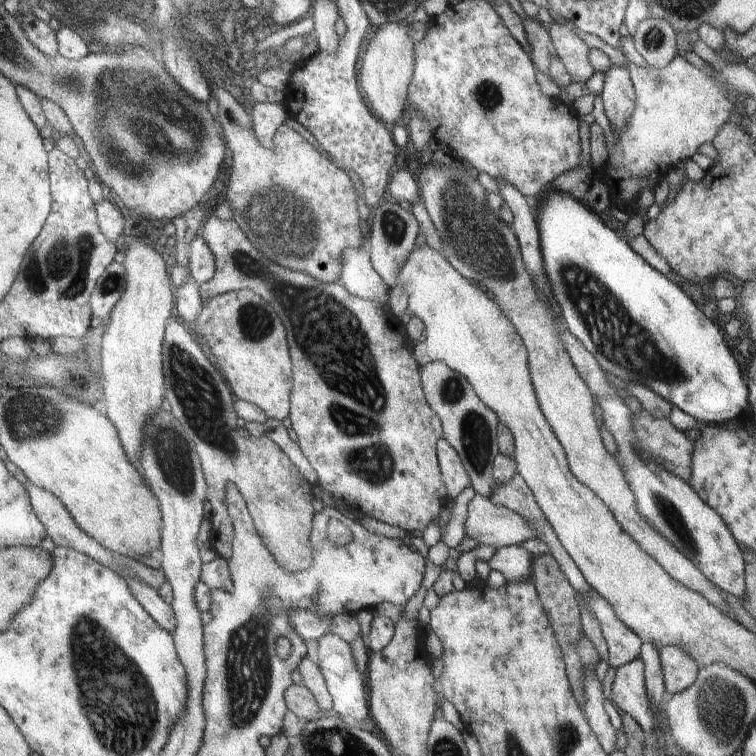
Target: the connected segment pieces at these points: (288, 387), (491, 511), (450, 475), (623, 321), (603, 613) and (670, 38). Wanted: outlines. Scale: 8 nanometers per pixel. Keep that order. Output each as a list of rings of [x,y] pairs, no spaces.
[[[250,289],[217,296],[202,310],[195,321],[197,330],[208,342],[236,398],[257,404],[269,418],[291,418],[295,370],[288,328],[277,309]]]
[[[480,494],[469,504],[466,534],[498,549],[539,538],[537,526],[522,513],[498,506]]]
[[[446,438],[439,443],[439,459],[446,484],[449,488],[450,501],[456,500],[473,480],[456,447]]]
[[[550,191],[541,200],[538,211],[538,222],[541,228],[542,252],[544,253],[544,265],[546,276],[549,277],[550,288],[557,302],[559,312],[565,321],[564,326],[594,355],[606,374],[611,374],[626,383],[642,383],[646,388],[652,389],[671,405],[678,406],[682,412],[690,414],[699,425],[722,424],[733,420],[736,416],[742,416],[748,408],[747,396],[749,388],[744,380],[746,375],[742,373],[738,363],[732,356],[730,349],[724,343],[720,330],[708,319],[696,306],[694,301],[676,284],[668,280],[668,277],[655,268],[652,268],[637,252],[628,246],[628,243],[620,238],[616,231],[610,227],[594,212],[590,212],[582,202],[568,193]]]
[[[594,590],[582,595],[582,600],[600,624],[600,630],[608,645],[607,663],[617,669],[623,664],[636,660],[641,655],[643,645],[640,637],[630,630],[617,616],[606,599]]]
[[[648,17],[638,23],[634,46],[648,66],[670,68],[677,52],[677,32],[667,21]]]

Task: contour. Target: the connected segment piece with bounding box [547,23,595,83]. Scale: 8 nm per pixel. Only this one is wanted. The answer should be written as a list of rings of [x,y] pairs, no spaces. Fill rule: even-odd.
[[[552,23],[549,32],[556,54],[564,63],[573,83],[585,83],[595,70],[588,62],[588,45],[578,38],[578,34],[560,23]]]

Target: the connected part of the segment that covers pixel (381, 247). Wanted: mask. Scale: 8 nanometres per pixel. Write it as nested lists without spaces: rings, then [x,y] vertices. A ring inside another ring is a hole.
[[[397,200],[388,201],[379,208],[373,209],[368,249],[376,270],[390,288],[398,286],[400,271],[407,260],[411,258],[412,251],[417,247],[416,240],[418,240],[422,230],[418,217],[412,211],[402,208]]]

